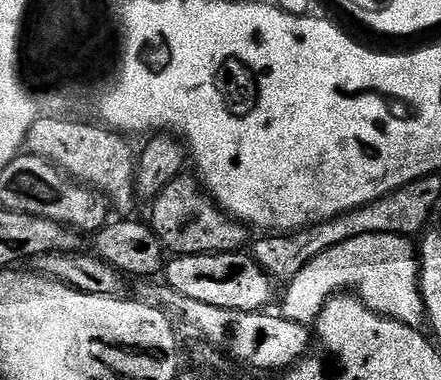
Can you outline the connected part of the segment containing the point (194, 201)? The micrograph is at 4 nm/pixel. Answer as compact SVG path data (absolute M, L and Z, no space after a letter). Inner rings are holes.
M196 177L176 178L158 198L152 199L151 225L157 239L166 251L178 254L228 254L242 249L246 227L236 218L230 218L208 194Z

